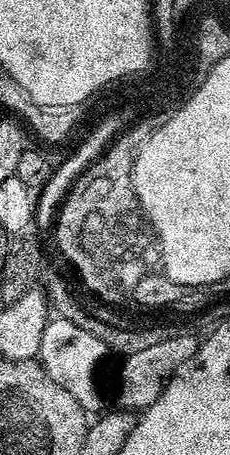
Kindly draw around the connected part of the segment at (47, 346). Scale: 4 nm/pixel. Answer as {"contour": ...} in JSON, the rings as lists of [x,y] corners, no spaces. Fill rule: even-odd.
{"contour":[[[61,318],[49,319],[42,334],[42,346],[40,347],[39,363],[82,406],[89,414],[96,414],[101,411],[100,388],[96,385],[96,371],[100,368],[100,363],[110,356],[110,350],[94,334],[82,330],[82,326],[74,326],[74,322]]]}

